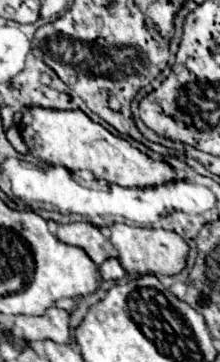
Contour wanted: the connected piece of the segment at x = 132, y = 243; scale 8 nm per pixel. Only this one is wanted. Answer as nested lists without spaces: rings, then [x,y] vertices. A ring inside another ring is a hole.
[[[112,223],[110,227],[110,241],[112,245],[118,249],[118,261],[120,265],[130,273],[138,273],[138,275],[146,275],[146,273],[152,273],[152,275],[176,275],[184,269],[186,265],[186,255],[188,255],[188,243],[176,235],[174,231],[166,231],[166,229],[144,229],[144,227],[130,227],[130,225],[124,225],[124,223]]]

